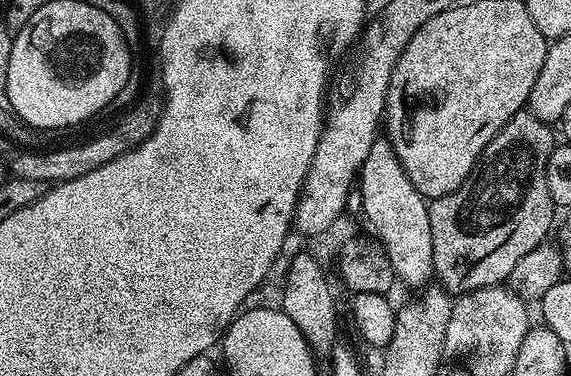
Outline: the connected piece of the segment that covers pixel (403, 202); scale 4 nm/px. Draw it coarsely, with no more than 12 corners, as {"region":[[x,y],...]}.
{"region":[[388,137],[361,165],[365,219],[394,276],[435,275],[429,203]]}

